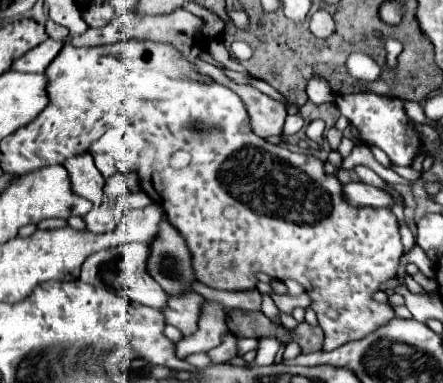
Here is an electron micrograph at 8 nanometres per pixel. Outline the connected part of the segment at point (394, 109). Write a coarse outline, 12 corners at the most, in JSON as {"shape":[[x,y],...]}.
{"shape":[[336,97],[340,113],[392,164],[410,165],[418,131],[402,99]]}

